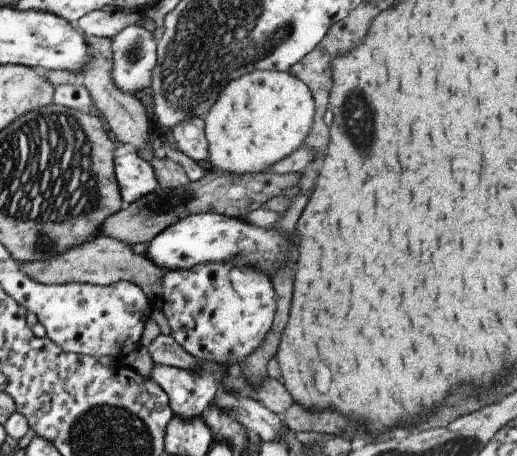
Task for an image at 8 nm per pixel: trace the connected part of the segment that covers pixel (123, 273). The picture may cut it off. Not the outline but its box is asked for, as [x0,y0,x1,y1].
[19,235,164,303]

